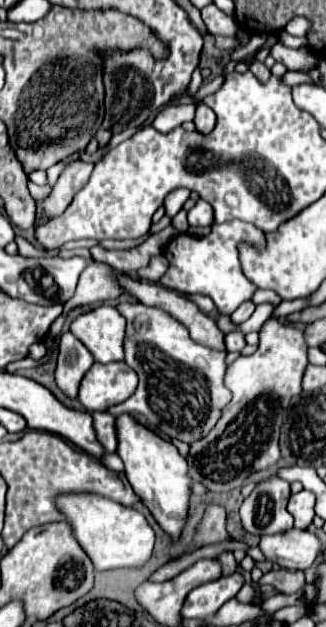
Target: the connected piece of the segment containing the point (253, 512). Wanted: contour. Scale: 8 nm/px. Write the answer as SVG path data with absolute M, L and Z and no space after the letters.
M279 476L261 482L243 502L241 520L245 532L253 536L285 534L293 528L293 516L287 512L289 484Z

